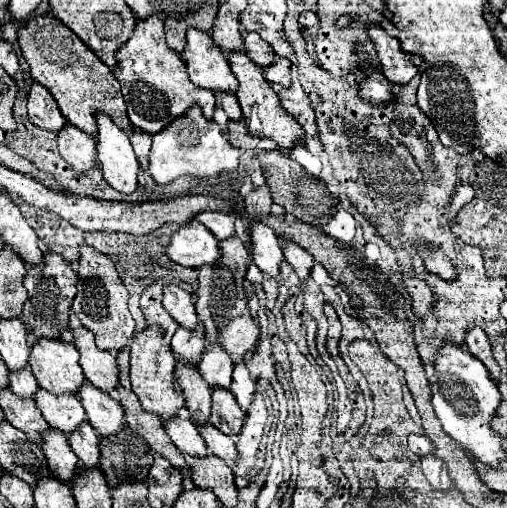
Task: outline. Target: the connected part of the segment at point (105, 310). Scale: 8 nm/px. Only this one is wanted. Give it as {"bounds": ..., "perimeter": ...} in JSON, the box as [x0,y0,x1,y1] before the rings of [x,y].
{"bounds":[72,247,134,353],"perimeter":[[[80,247],[78,275],[80,275],[78,293],[72,303],[74,315],[86,329],[90,329],[94,333],[96,345],[100,349],[106,349],[112,353],[122,351],[134,335],[134,319],[128,311],[128,289],[124,287],[122,279],[118,277],[114,261],[108,255],[94,251],[92,247]]]}

